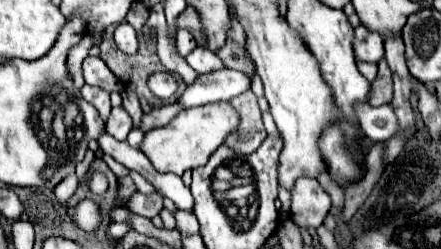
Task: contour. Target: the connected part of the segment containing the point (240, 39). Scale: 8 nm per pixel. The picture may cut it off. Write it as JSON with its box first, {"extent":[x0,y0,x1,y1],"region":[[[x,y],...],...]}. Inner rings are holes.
{"extent":[219,16,255,74],"region":[[[231,16],[231,30],[227,34],[227,44],[223,46],[223,50],[219,50],[219,58],[223,58],[223,64],[227,68],[243,70],[245,74],[255,72],[255,64],[251,62],[251,58],[245,50],[245,32],[239,26],[235,16]]]}

